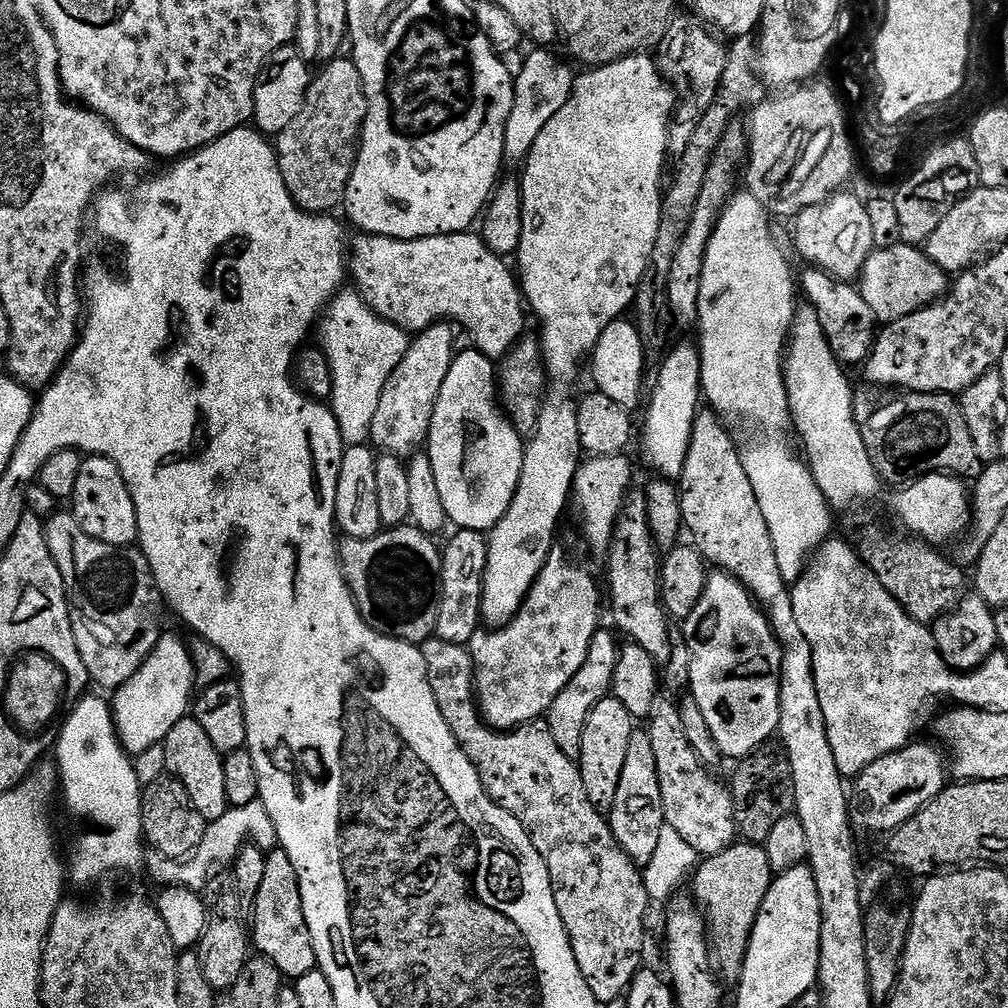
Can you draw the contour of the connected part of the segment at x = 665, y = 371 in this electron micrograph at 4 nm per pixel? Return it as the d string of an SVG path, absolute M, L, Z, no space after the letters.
M692 343L680 344L674 348L663 357L656 389L653 390L652 397L650 392L646 400L648 413L644 416L644 460L656 471L657 477L676 482L686 466L686 454L690 450L696 414L702 408L702 393L699 347Z

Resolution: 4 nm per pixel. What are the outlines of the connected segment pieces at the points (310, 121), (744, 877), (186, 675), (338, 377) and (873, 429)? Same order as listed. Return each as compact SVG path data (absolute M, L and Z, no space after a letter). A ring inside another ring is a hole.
M350 58L329 60L323 65L320 73L311 77L308 93L304 99L302 110L290 121L290 126L275 137L276 161L282 174L282 182L286 182L286 190L290 198L303 212L328 214L339 209L344 202L344 191L348 188L350 178L354 174L356 154L360 150L360 137L364 131L364 119L368 109L368 99L364 93L362 74L358 74L358 66Z
M737 842L703 859L693 875L692 892L705 917L710 947L723 981L730 986L740 981L754 922L773 879L774 873L763 845L751 842Z
M165 631L134 678L115 689L113 696L116 697L111 697L112 720L116 723L116 736L124 751L135 758L142 754L142 750L163 744L166 734L170 734L176 723L189 715L196 687L196 671L189 645L186 640L184 644L182 637Z
M341 290L330 301L322 319L318 324L318 347L326 354L330 362L330 370L334 378L330 407L336 416L338 430L342 434L345 445L368 444L372 423L374 422L374 410L378 410L378 398L382 398L382 390L394 374L394 370L402 362L410 343L409 333L400 328L394 322L382 318L369 304L364 301L359 291Z
M909 392L897 396L900 397L882 405L862 424L866 450L885 485L904 486L934 472L952 473L961 478L980 475L980 455L976 452L974 438L970 438L970 426L966 426L960 401L955 395Z

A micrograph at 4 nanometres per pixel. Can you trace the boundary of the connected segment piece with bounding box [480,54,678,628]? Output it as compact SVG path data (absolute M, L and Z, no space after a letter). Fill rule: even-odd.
M641 54L638 56L627 56L621 60L615 60L609 64L601 64L593 67L585 76L577 75L572 85L572 97L546 122L542 134L538 134L538 142L528 152L527 160L523 161L524 176L519 177L520 193L522 193L522 238L520 239L520 268L518 267L518 279L522 285L524 299L527 307L531 309L538 319L544 323L544 329L538 332L538 339L542 345L544 353L544 371L548 373L548 383L550 387L546 392L544 406L540 410L540 417L536 423L536 429L531 436L527 437L524 450L524 461L522 470L518 478L518 486L506 514L487 533L488 557L486 558L486 574L484 575L484 585L482 586L482 602L480 603L480 615L485 625L492 628L500 628L508 624L518 614L526 594L530 594L530 586L542 574L542 566L546 566L548 556L552 553L556 540L556 523L560 520L560 515L564 512L564 507L569 507L572 494L572 483L576 477L576 472L582 463L582 449L580 446L580 435L578 434L578 414L576 413L578 404L572 401L572 387L576 384L576 379L580 376L580 367L585 367L586 361L591 357L596 349L598 338L602 338L602 330L610 326L610 322L621 319L624 312L633 307L636 302L636 295L640 289L642 278L648 269L648 262L654 254L654 242L658 238L658 222L660 221L660 202L662 199L662 185L664 180L664 160L669 159L668 155L668 129L674 119L674 113L678 108L677 93L661 74L655 59L651 55Z

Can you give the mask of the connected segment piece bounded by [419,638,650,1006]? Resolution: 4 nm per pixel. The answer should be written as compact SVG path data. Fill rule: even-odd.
M433 638L425 640L419 649L426 662L426 678L430 678L434 702L438 702L438 710L442 718L446 718L446 726L450 726L450 734L454 734L474 770L478 770L478 778L488 797L522 822L526 834L531 836L538 854L542 854L546 862L554 902L570 938L578 970L582 970L582 978L586 978L586 986L590 986L590 994L594 994L602 1006L614 1003L619 996L621 999L627 993L644 960L644 919L648 916L650 901L637 864L626 855L622 846L618 846L605 813L594 810L586 795L586 786L582 786L579 763L562 754L547 723L524 724L510 732L497 732L495 728L489 728L488 723L480 717L480 705L476 703L472 656L467 647Z

